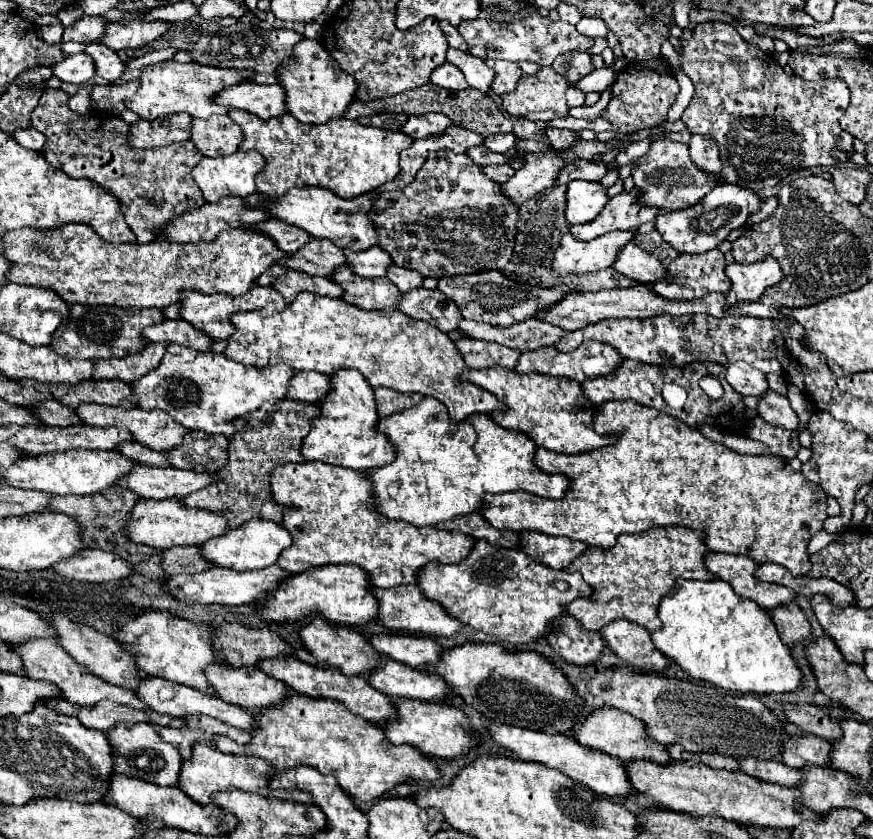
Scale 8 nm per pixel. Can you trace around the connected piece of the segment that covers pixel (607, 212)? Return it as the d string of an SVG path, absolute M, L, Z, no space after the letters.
M637 189L629 193L621 193L607 201L607 207L591 221L583 225L571 225L569 233L579 241L591 241L603 233L609 231L637 231L643 223L649 223L655 219L657 209L645 207L637 201Z

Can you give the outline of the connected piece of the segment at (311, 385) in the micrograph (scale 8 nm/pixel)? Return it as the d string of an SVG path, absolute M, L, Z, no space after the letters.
M297 371L291 377L287 399L317 403L329 393L329 389L331 389L331 381L327 375L317 373L317 371Z

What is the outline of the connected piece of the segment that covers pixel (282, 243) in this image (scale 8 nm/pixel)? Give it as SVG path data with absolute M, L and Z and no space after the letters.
M267 219L257 225L249 225L247 229L263 231L263 235L271 235L271 239L275 239L275 245L279 245L279 249L287 251L287 253L297 251L311 239L311 235L305 235L305 231L299 231L297 227L291 227L277 219Z

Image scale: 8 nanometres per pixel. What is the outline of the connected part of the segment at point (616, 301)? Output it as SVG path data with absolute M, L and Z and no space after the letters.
M633 285L627 289L609 289L609 291L597 291L597 293L567 293L559 303L553 307L547 307L547 311L539 311L535 315L537 319L551 323L555 327L561 327L565 331L575 331L579 327L585 327L589 323L605 321L605 319L643 319L643 317L655 317L655 315L689 315L689 313L707 313L713 317L725 317L725 315L751 315L751 317L769 317L769 309L765 307L763 299L753 303L739 303L733 309L725 309L725 295L721 293L709 293L703 299L697 301L669 301L655 293L651 293L645 285Z

